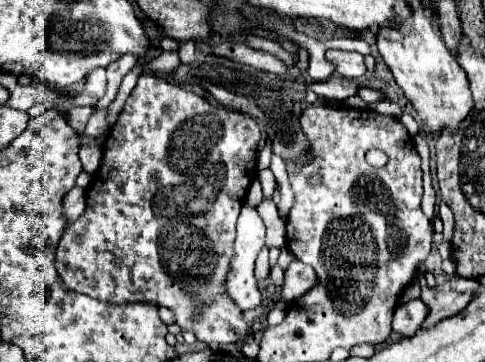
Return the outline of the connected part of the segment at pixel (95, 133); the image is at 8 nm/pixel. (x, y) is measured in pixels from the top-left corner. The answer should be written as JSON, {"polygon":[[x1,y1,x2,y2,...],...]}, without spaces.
{"polygon":[[108,108,94,110,94,114,88,120,84,134,90,138,104,138,106,132,108,132]]}

